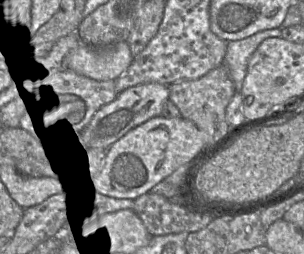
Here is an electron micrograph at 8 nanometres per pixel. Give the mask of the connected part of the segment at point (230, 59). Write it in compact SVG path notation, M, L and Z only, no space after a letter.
M274 28L257 32L241 40L227 42L227 51L223 64L227 67L234 82L235 91L241 92L249 59L260 43L267 38L281 36L282 30Z

